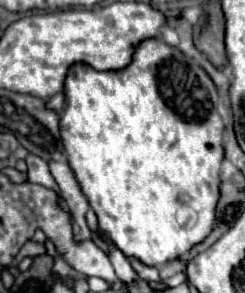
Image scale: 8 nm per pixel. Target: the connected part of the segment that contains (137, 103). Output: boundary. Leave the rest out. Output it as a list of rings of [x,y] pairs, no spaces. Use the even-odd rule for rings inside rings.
[[[145,39],[137,45],[135,55],[133,55],[133,63],[121,71],[95,71],[89,65],[73,65],[67,73],[67,79],[65,79],[65,95],[67,95],[67,109],[63,111],[61,123],[59,123],[63,145],[67,151],[69,165],[81,185],[81,191],[89,199],[91,209],[95,211],[103,233],[107,233],[107,237],[127,257],[135,257],[143,265],[151,265],[151,267],[159,267],[159,265],[165,265],[173,259],[179,259],[181,255],[189,253],[191,247],[201,243],[215,227],[215,207],[219,201],[219,185],[221,185],[219,173],[221,173],[221,163],[223,163],[223,131],[225,131],[223,119],[217,111],[219,95],[217,95],[217,89],[215,89],[211,77],[205,73],[205,69],[199,67],[185,53],[169,47],[165,41]]]

